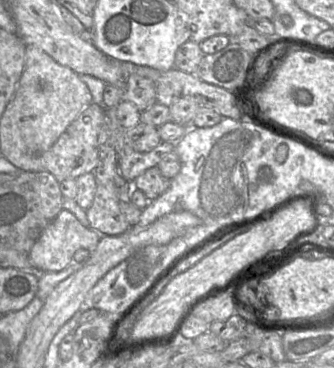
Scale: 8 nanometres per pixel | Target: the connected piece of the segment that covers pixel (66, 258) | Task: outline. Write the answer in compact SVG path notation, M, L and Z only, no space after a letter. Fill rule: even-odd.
M62 209L32 246L28 254L30 264L40 271L59 272L73 262L77 250L94 251L100 238L93 229L83 226L72 212Z

